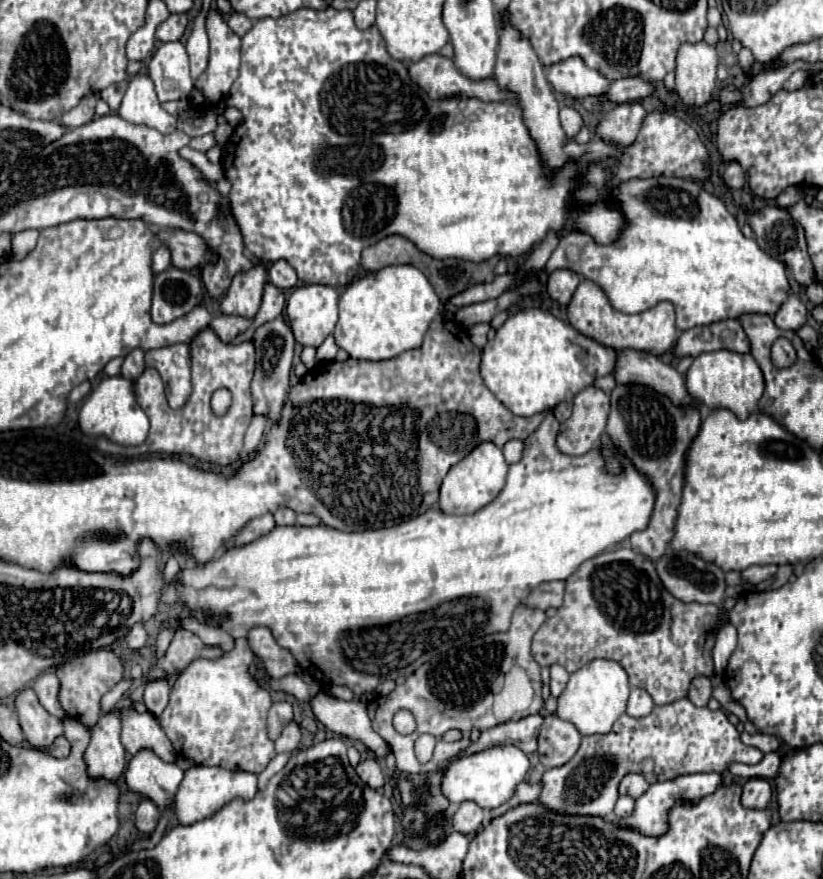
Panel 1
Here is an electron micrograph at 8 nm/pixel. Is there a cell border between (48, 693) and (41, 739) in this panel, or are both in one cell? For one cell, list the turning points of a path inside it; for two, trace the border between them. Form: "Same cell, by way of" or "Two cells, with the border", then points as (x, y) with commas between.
Two cells, with the border (31, 687), (37, 694), (39, 703), (49, 713), (63, 719)

